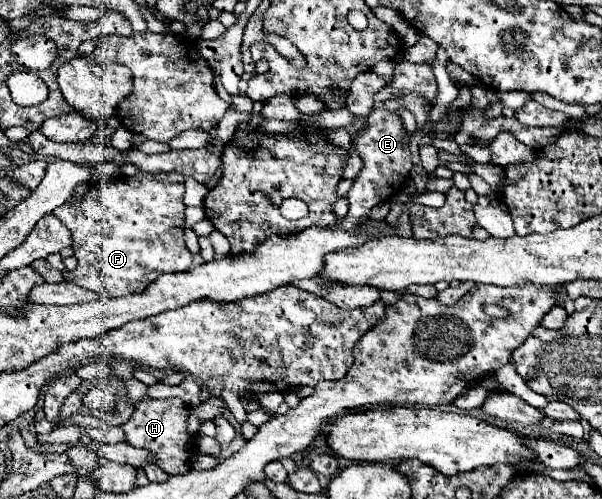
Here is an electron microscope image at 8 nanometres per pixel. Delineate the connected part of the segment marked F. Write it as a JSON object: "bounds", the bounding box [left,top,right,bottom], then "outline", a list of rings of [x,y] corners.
{"bounds":[52,173,192,297],"outline":[[[136,173],[132,177],[120,175],[106,181],[96,181],[90,185],[86,195],[78,201],[68,201],[52,213],[70,229],[74,243],[74,255],[78,259],[76,271],[64,271],[64,279],[72,281],[90,291],[122,297],[130,293],[140,293],[156,281],[162,273],[178,273],[192,267],[192,253],[184,245],[184,177],[180,173]]]}

